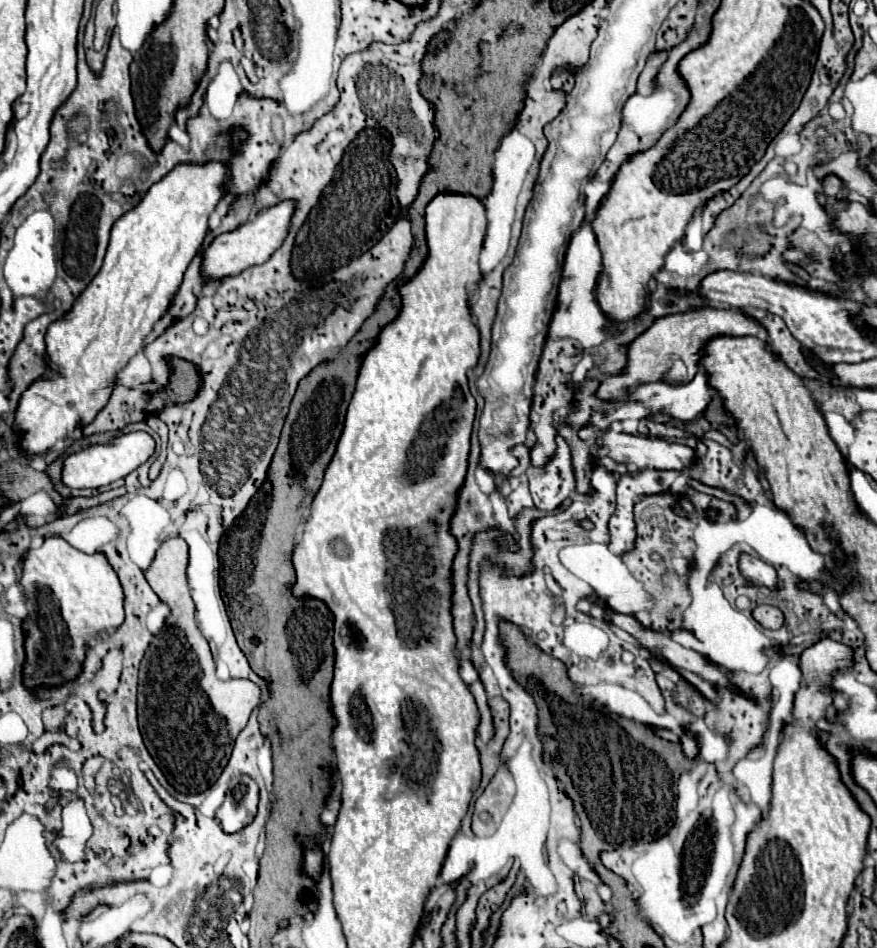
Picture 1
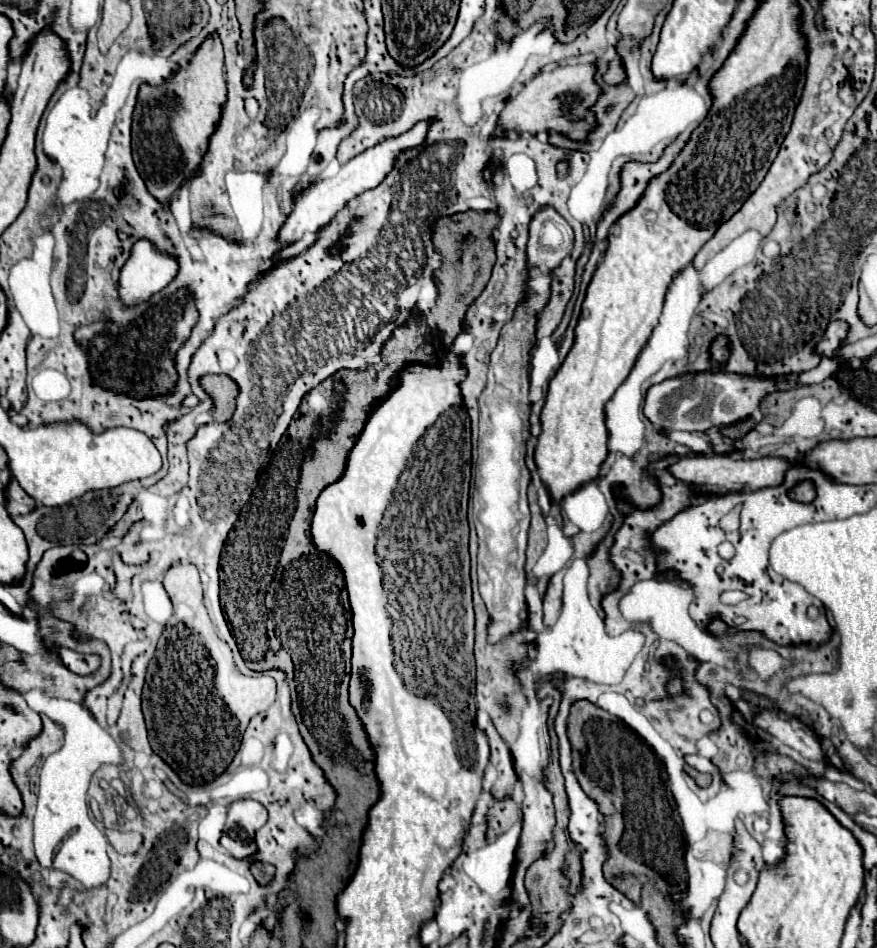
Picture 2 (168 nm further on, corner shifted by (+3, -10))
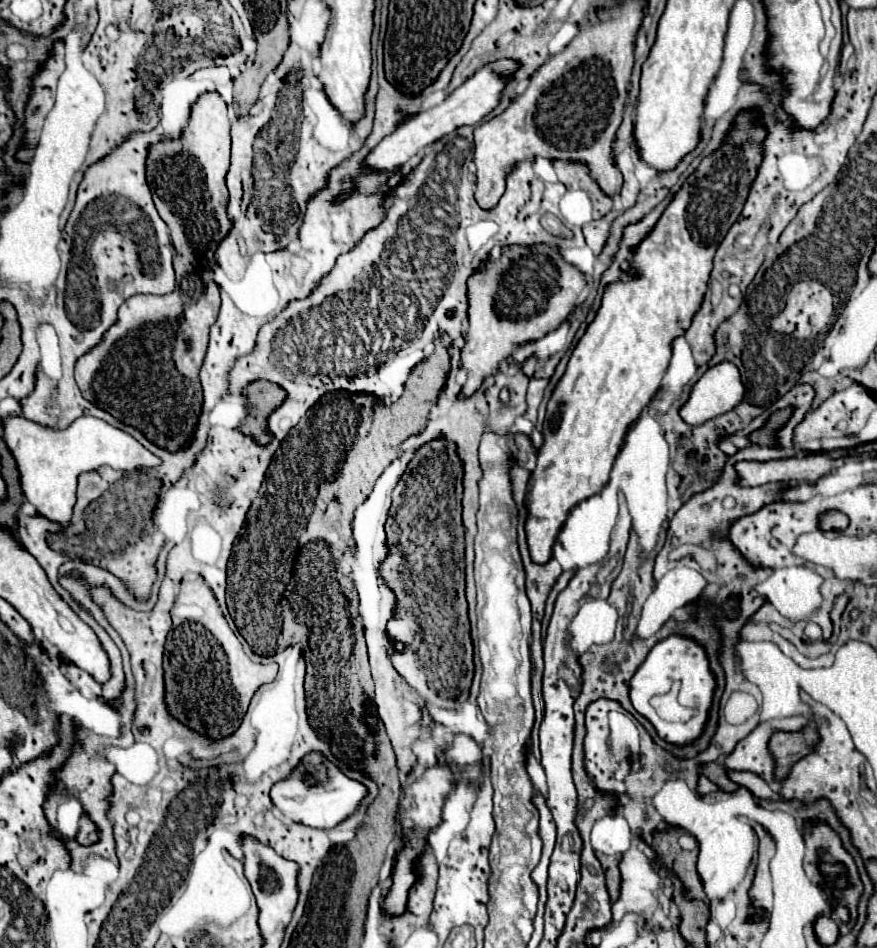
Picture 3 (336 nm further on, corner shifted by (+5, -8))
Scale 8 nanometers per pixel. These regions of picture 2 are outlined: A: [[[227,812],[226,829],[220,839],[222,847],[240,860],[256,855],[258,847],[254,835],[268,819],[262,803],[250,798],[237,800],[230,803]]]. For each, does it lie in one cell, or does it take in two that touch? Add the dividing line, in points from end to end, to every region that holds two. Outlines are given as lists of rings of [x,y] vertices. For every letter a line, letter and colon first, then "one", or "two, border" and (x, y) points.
A: one

